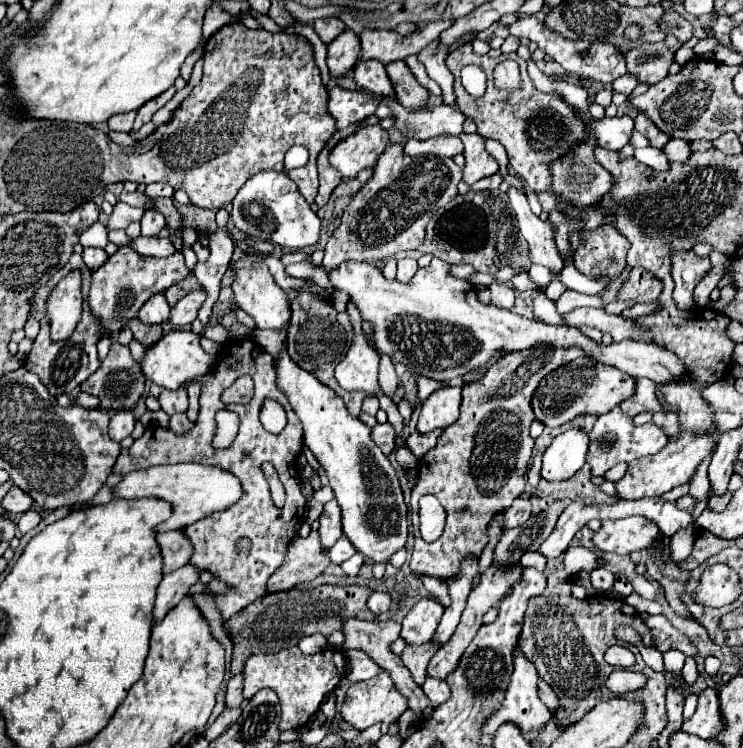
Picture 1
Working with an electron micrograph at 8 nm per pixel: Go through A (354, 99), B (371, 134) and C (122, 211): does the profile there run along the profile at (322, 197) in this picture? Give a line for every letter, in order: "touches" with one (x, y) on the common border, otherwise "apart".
A: touches (345, 126)
B: touches (332, 149)
C: apart

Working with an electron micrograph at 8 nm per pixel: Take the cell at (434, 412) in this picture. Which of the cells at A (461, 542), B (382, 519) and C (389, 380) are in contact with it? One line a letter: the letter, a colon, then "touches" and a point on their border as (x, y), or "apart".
A: touches (459, 408)
B: apart
C: apart

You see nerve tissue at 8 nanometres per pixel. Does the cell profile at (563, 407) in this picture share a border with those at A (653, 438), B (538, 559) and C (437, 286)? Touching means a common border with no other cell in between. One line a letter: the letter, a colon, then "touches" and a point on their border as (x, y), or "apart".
A: touches (608, 411)
B: apart
C: touches (611, 365)

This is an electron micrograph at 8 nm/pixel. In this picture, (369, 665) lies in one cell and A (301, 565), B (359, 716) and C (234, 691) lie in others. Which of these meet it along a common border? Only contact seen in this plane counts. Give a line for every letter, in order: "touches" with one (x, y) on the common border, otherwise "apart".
A: apart
B: touches (367, 678)
C: apart

